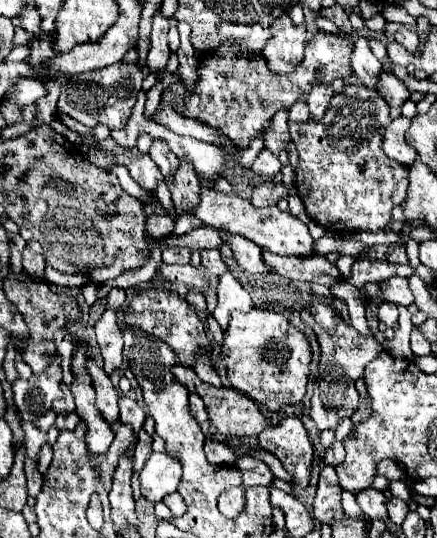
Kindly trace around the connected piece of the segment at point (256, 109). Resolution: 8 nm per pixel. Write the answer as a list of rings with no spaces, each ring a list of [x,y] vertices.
[[[320,31],[312,39],[312,55],[306,57],[296,71],[288,75],[276,75],[268,69],[264,57],[236,57],[232,45],[220,45],[216,57],[198,57],[196,73],[198,81],[194,91],[176,81],[168,91],[162,93],[160,109],[172,107],[178,115],[202,121],[206,125],[222,131],[238,149],[248,149],[250,141],[258,137],[266,121],[280,109],[290,109],[296,101],[306,101],[312,85],[330,85],[334,79],[344,79],[352,75],[350,67],[352,39],[346,33],[326,33]]]

